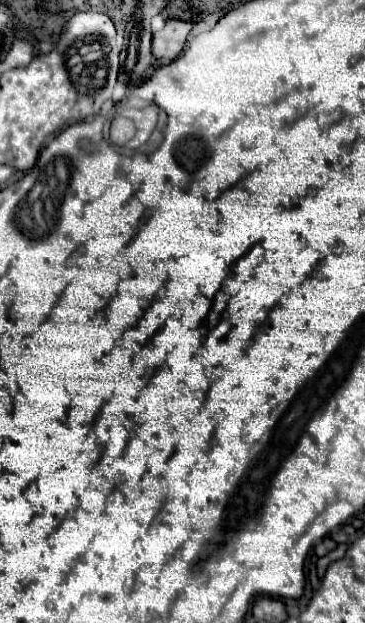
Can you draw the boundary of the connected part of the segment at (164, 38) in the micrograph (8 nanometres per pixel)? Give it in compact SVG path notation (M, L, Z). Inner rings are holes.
M169 20L165 24L163 30L153 32L153 40L151 40L151 54L155 58L167 58L167 60L175 60L187 40L187 34L191 30L189 22L183 20Z

